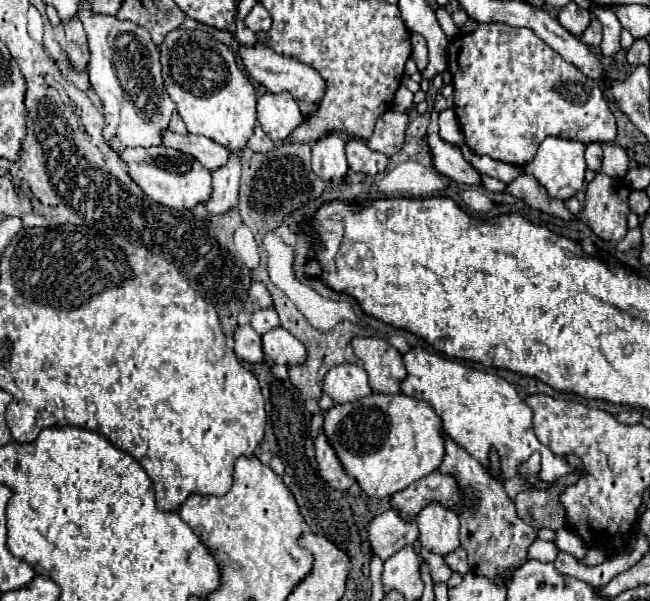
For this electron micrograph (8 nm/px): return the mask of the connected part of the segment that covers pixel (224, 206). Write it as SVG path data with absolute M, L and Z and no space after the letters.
M231 153L229 163L213 173L213 195L205 203L211 215L225 215L239 203L239 179L241 179L241 157Z

